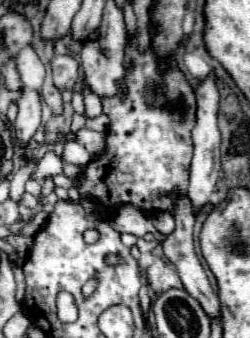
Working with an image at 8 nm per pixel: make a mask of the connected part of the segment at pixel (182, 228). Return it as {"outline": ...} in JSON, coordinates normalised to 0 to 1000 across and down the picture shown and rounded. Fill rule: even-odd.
{"outline":[[[736,586],[736,598],[720,598],[720,633],[696,633],[696,651],[704,651],[704,680],[648,716],[648,740],[656,740],[656,757],[672,763],[672,775],[688,775],[728,822],[728,840],[736,840],[736,858],[752,870],[768,870],[816,911],[816,923],[840,935],[840,941],[872,941],[880,935],[880,893],[872,893],[872,870],[856,870],[856,858],[840,852],[832,840],[832,822],[824,822],[824,805],[776,746],[776,722],[768,722],[768,675],[776,675],[776,645],[768,645],[768,609],[752,609],[752,586]]]}

